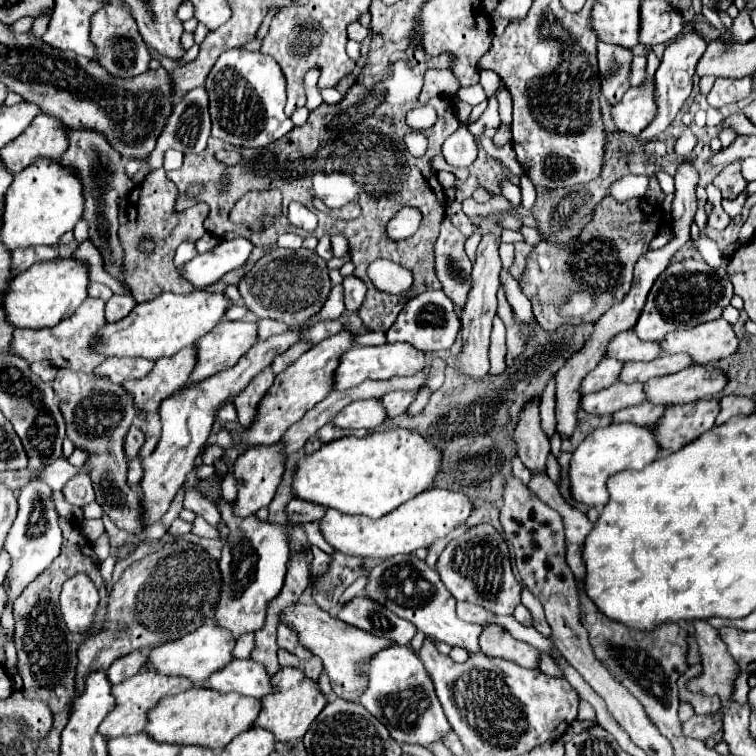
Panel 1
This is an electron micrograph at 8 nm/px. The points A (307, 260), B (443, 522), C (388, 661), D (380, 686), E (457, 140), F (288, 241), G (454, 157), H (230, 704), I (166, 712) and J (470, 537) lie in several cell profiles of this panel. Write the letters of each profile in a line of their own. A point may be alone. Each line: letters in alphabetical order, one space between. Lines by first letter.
A
B
C D
E G
F
H I
J

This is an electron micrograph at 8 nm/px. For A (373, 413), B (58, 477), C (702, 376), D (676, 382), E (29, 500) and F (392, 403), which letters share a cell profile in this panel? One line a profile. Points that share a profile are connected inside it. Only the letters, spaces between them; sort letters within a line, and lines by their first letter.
A
B
C D
E
F

